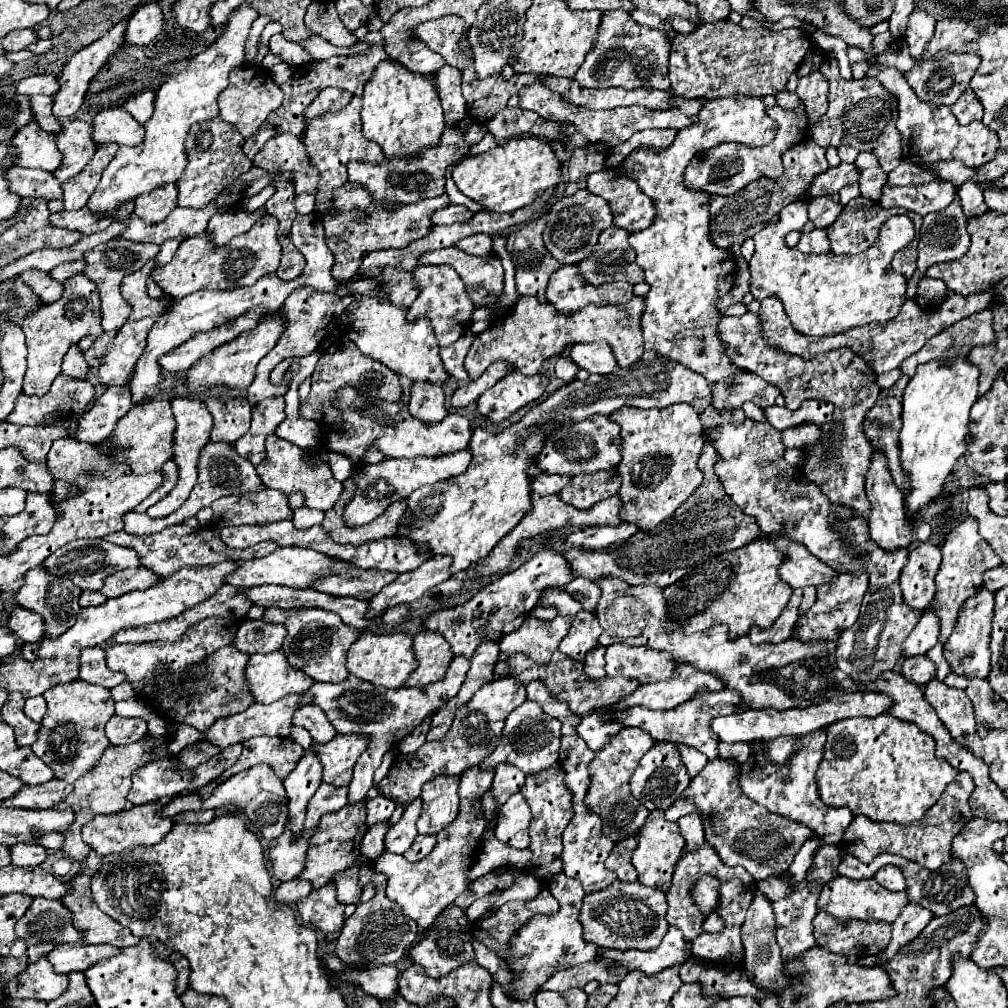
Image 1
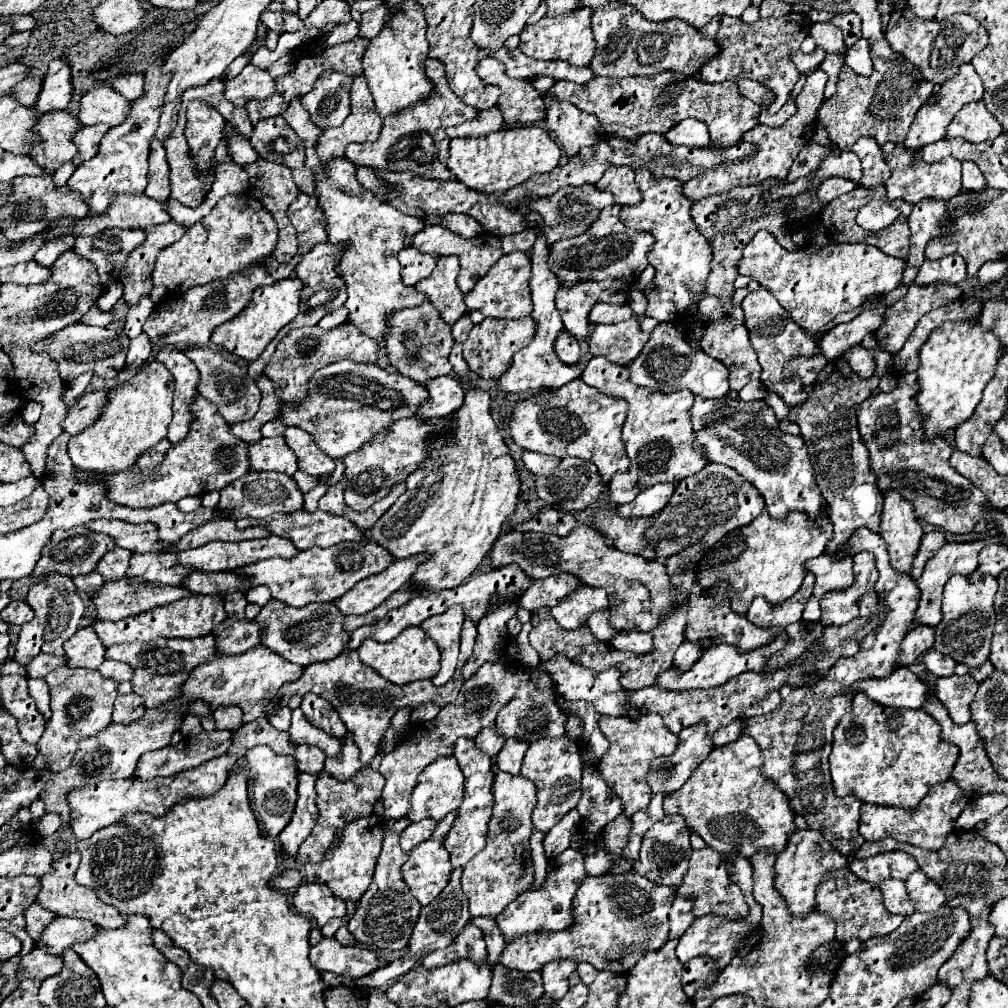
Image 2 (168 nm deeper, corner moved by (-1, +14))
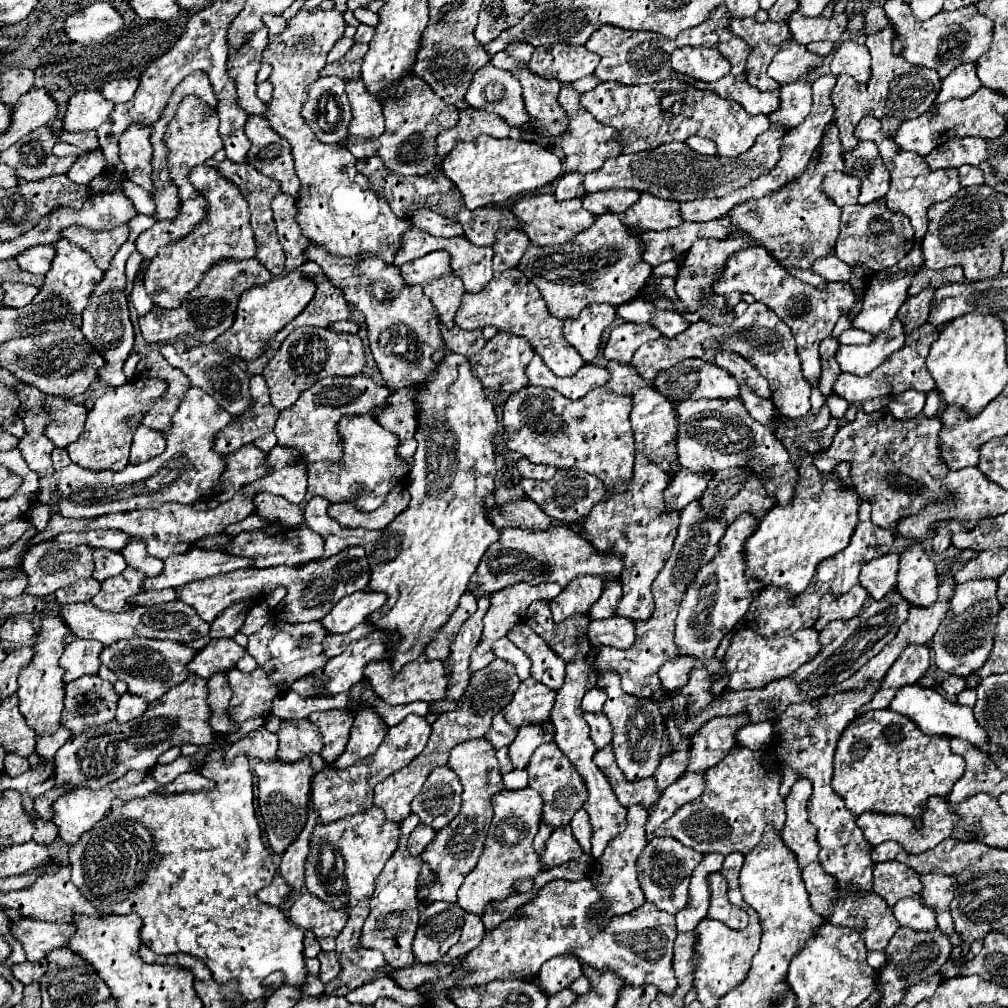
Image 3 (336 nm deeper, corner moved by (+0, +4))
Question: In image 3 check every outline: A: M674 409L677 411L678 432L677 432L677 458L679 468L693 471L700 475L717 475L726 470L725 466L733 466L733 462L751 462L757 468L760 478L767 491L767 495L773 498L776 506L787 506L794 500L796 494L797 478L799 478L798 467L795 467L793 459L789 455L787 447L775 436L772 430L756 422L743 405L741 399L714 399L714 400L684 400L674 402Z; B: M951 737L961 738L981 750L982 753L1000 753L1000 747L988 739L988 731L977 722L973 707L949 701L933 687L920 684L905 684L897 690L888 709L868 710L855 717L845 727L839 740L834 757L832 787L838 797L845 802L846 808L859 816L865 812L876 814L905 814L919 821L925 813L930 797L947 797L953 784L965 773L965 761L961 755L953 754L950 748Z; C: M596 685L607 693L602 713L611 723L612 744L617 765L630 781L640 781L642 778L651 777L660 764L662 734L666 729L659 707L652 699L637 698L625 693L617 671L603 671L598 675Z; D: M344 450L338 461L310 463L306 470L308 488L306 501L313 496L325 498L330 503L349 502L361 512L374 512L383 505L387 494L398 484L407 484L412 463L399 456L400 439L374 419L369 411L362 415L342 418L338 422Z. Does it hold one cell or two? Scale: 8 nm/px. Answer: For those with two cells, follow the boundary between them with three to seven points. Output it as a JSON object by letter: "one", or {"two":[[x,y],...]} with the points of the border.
{"A":"one","B":{"two":[[888,709],[904,714],[929,736],[941,734],[949,738]]},"C":"one","D":"one"}

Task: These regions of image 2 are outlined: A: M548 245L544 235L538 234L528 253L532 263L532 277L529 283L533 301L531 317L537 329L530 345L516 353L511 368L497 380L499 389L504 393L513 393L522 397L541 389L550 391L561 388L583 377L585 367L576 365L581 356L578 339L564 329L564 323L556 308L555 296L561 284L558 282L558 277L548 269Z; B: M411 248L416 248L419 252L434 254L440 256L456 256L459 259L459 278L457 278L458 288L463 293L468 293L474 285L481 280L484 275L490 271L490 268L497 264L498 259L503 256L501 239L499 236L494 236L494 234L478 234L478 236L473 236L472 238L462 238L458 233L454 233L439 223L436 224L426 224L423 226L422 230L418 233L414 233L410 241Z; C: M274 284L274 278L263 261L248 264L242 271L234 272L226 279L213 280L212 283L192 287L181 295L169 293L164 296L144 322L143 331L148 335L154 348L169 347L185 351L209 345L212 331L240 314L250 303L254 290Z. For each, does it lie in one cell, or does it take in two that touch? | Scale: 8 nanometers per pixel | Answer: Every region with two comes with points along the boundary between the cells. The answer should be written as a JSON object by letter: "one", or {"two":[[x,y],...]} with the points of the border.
{"A":{"two":[[563,329],[553,339],[553,350],[563,363],[575,365]]},"B":"one","C":"one"}

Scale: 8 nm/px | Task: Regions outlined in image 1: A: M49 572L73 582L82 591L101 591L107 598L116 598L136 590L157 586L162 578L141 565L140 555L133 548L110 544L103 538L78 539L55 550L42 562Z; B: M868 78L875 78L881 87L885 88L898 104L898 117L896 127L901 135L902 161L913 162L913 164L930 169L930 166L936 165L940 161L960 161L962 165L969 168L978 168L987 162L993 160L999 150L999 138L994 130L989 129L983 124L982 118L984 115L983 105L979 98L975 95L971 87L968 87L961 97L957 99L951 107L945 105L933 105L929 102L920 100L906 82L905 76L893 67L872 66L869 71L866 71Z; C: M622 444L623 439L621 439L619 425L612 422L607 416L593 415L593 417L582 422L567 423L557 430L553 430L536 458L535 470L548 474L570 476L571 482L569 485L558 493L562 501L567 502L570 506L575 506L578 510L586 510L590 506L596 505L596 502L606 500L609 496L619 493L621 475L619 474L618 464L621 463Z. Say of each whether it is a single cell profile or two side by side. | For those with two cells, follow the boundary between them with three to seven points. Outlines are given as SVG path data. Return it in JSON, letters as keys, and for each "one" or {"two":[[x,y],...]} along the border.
{"A":{"two":[[141,566],[136,565],[112,573],[104,580],[104,584],[100,588],[101,590]]},"B":{"two":[[950,107],[954,117],[962,124],[974,120],[981,121]]},"C":{"two":[[617,466],[614,465],[608,469],[601,469],[595,472],[576,473],[571,477]]}}

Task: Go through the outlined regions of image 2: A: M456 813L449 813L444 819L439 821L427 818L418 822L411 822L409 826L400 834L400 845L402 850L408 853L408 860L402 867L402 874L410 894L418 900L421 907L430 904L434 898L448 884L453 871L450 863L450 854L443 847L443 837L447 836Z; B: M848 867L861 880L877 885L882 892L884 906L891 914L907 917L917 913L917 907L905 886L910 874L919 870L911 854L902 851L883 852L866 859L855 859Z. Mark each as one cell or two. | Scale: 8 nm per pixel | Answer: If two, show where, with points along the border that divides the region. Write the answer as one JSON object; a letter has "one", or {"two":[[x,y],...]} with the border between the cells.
{"A":{"two":[[437,821],[435,828],[428,838],[406,852]]},"B":{"two":[[904,881],[902,879],[886,878],[876,884]]}}

